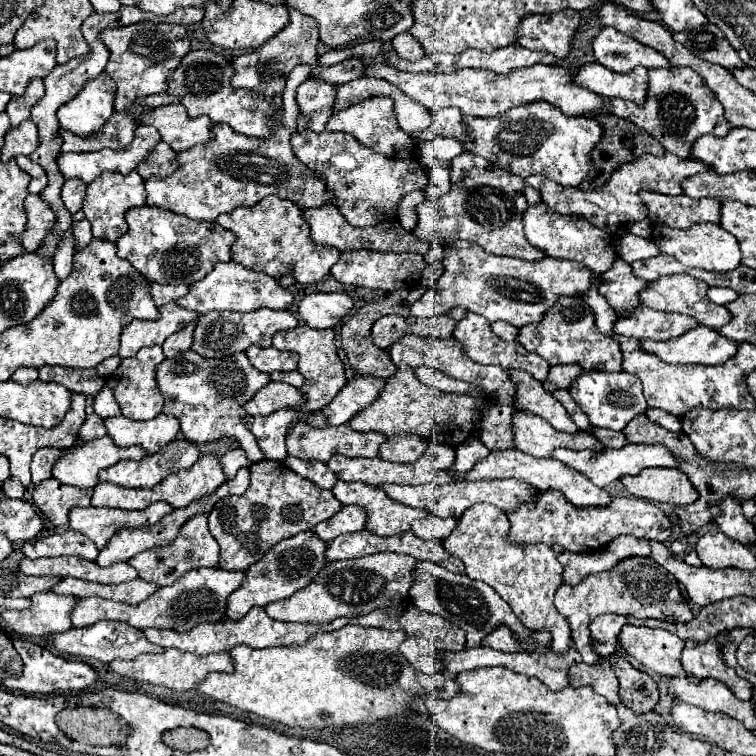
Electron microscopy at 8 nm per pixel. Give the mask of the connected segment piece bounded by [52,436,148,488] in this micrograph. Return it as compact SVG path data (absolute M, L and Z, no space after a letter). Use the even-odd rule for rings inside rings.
M76 436L76 442L62 452L64 454L58 458L56 466L52 468L52 476L56 480L60 480L62 484L70 484L70 486L78 486L78 488L94 488L98 484L98 472L118 464L120 460L142 460L144 456L148 456L148 452L144 452L144 448L140 444L120 448L114 444L114 440L110 436L102 436L100 440L90 440L90 442Z

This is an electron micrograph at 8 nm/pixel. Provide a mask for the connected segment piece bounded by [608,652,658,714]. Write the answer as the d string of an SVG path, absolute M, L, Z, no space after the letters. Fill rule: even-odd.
M614 652L608 662L612 664L612 670L620 682L620 700L626 708L630 708L634 714L648 714L658 702L658 686L656 682L636 670L622 654Z

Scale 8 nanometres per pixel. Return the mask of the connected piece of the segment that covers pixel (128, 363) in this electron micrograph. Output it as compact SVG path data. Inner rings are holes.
M150 346L150 348L142 348L136 356L132 358L124 358L118 366L118 370L106 378L108 386L114 390L114 396L122 408L122 414L126 418L132 420L150 420L156 418L160 412L160 406L164 402L164 398L160 396L160 390L156 388L156 380L154 380L154 368L164 360L162 354L162 346Z

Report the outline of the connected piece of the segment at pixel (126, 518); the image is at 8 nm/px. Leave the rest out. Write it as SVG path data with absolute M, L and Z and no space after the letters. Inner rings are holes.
M156 502L146 510L130 512L130 510L112 510L112 508L72 508L68 518L68 530L80 532L88 536L98 550L106 546L112 534L120 528L144 528L156 524L164 514L172 512L168 504Z

